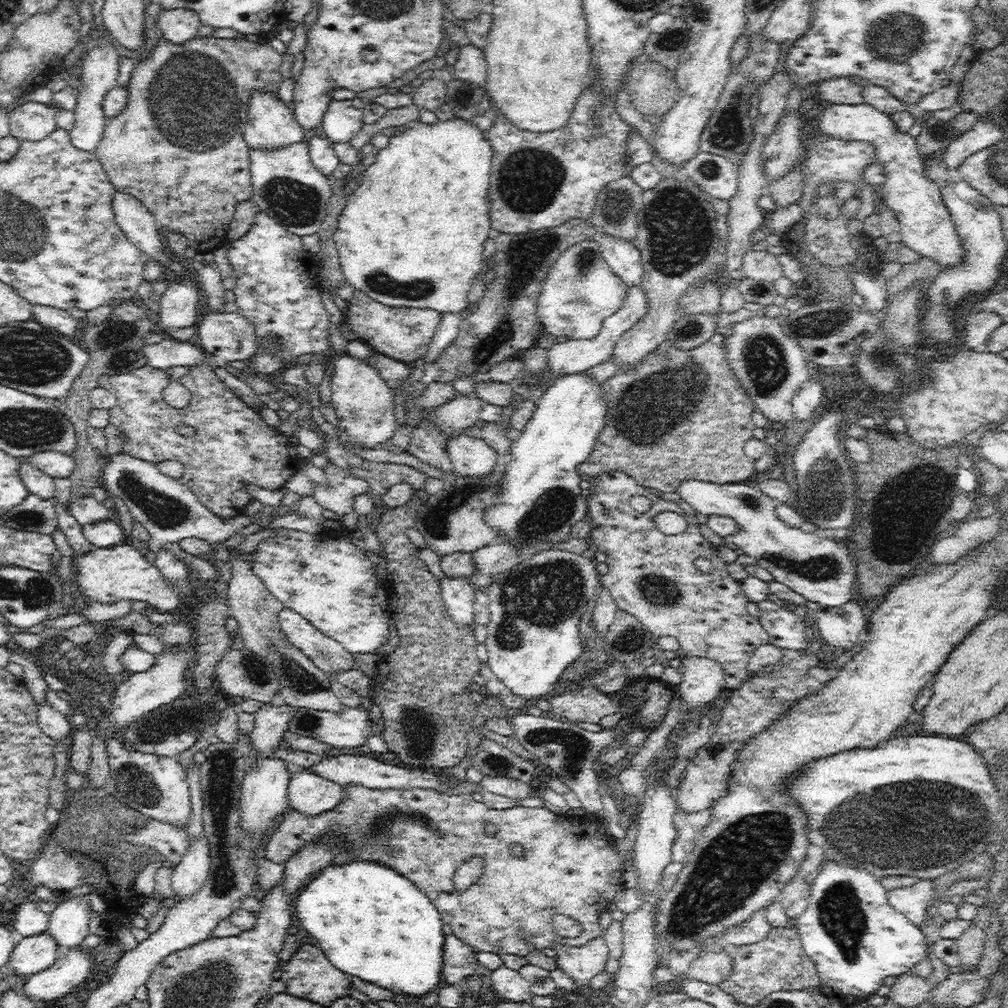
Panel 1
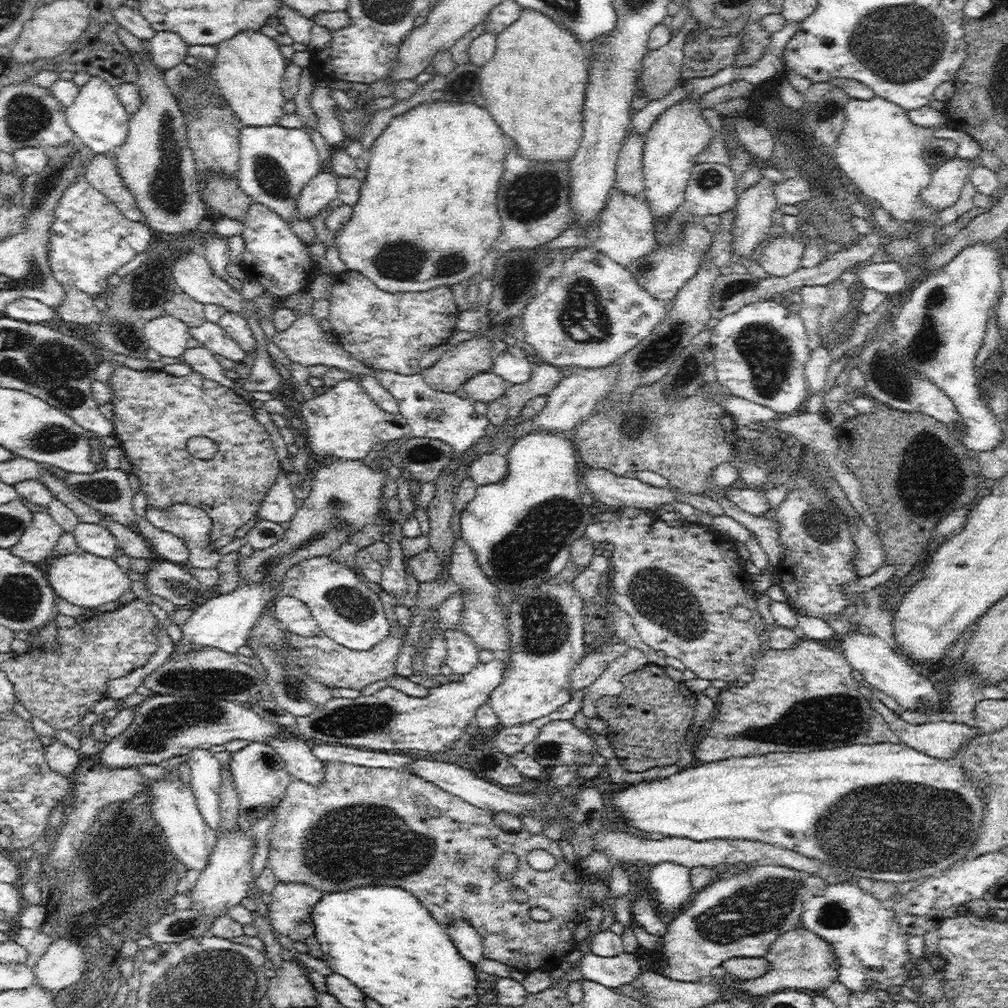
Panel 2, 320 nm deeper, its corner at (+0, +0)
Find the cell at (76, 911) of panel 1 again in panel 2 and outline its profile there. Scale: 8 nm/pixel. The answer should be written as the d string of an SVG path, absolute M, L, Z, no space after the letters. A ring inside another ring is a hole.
M56 939L46 952L33 959L36 982L50 992L60 992L80 980L86 966L86 956L76 942Z

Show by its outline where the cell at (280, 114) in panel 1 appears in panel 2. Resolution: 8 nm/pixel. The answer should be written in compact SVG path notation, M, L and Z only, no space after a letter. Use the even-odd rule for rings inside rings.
M246 29L216 45L212 79L218 93L226 100L244 127L272 126L284 112L285 99L281 83L286 70L278 43L262 32Z

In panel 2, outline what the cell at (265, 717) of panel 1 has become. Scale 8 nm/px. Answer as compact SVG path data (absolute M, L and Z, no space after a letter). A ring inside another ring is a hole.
M249 742L231 757L230 773L234 776L234 787L240 797L239 816L254 825L265 818L268 810L276 809L281 804L292 778L285 768L285 760L267 742Z

